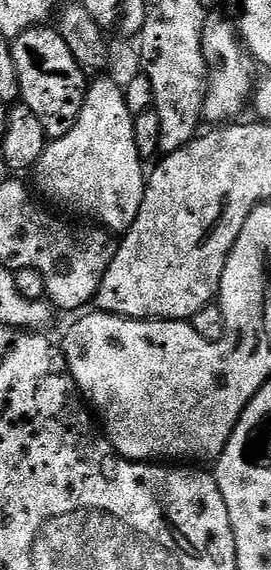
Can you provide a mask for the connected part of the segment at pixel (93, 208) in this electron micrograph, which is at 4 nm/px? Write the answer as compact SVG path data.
M102 75L89 82L80 115L68 135L53 138L47 144L44 155L32 170L32 178L34 177L36 189L38 184L39 194L47 193L52 200L91 217L86 219L111 234L124 235L132 227L132 223L136 223L136 215L140 215L140 203L144 203L148 173L145 168L142 170L144 159L140 151L136 151L135 114L129 111L123 86L118 86L112 78L106 76L110 75Z

